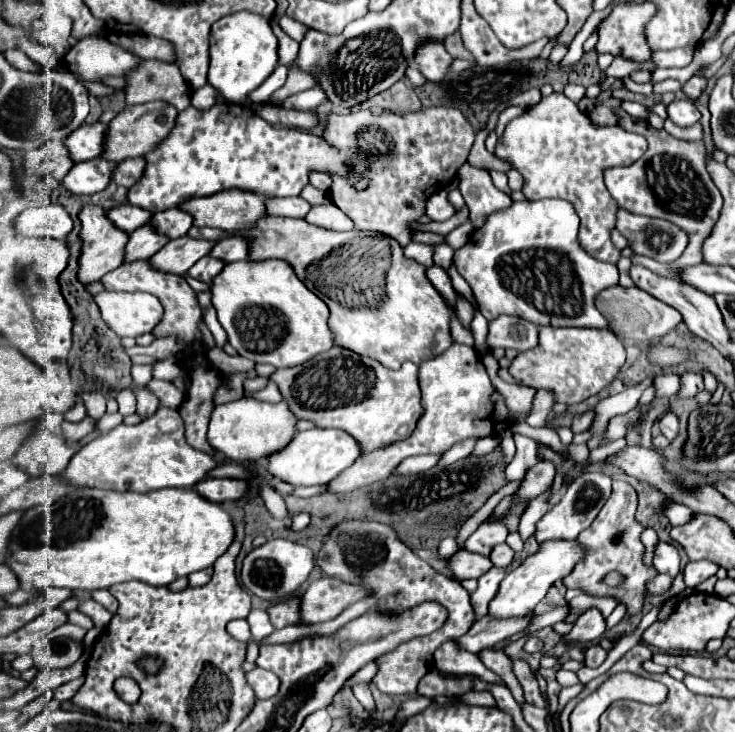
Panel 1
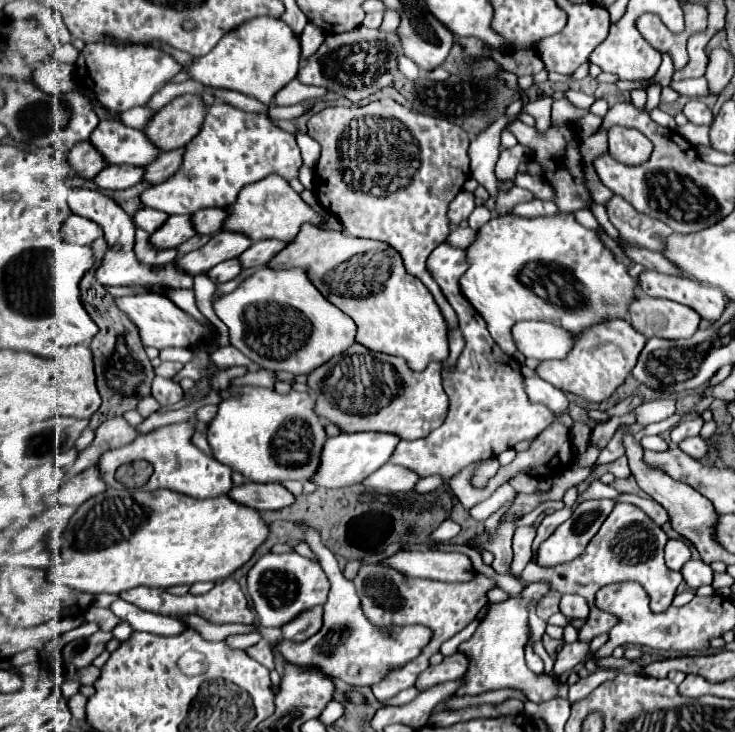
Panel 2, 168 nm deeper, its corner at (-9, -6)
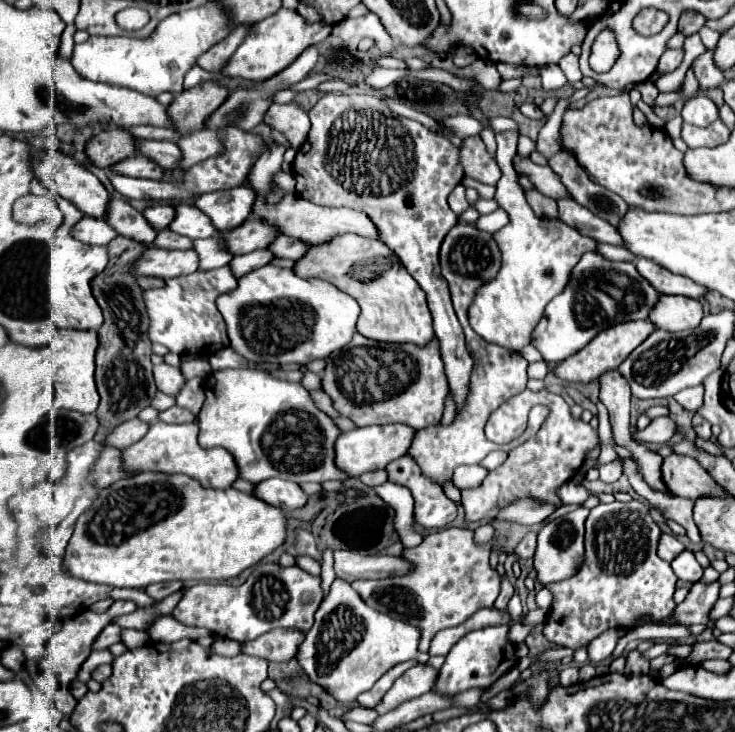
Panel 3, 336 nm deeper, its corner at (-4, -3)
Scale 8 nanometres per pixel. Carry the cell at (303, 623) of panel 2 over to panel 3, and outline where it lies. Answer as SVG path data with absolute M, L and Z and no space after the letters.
M279 628L273 632L267 632L265 636L259 636L257 640L249 640L241 644L241 654L247 656L259 656L267 662L289 662L297 656L299 644L303 640L303 632L293 632L291 628Z

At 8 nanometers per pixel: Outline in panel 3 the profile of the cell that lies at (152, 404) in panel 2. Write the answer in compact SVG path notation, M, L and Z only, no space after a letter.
M157 392L157 396L153 398L153 402L151 402L151 406L153 408L157 408L159 412L161 410L167 410L167 408L171 408L175 404L175 398L173 396L169 396L169 394L163 394L163 392Z

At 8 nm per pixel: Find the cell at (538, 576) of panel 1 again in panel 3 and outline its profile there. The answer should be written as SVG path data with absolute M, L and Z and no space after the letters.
M501 624L467 632L459 642L455 642L455 646L445 656L445 662L439 668L431 692L437 692L441 696L455 696L469 688L485 688L491 686L497 678L501 678L507 670L511 670L517 664L517 656L515 646L507 640L507 630L509 626Z

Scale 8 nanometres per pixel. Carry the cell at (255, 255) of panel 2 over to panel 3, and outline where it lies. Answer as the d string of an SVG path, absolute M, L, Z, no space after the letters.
M279 236L275 240L275 244L269 246L269 250L277 258L291 258L291 260L303 258L309 248L311 248L311 244L307 244L307 242L299 240L299 238L291 238L291 236Z

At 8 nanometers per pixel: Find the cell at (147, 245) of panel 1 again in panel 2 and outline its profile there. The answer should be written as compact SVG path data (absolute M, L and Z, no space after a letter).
M174 215L174 217L168 217L168 221L150 235L150 243L152 247L158 247L158 249L176 249L180 243L188 241L194 235L196 233L190 223L190 217Z

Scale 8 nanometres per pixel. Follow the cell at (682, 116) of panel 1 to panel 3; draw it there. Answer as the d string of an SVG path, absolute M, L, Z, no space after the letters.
M699 94L699 96L693 96L693 98L685 100L681 116L683 116L685 122L703 128L703 126L713 124L719 118L719 108L711 98Z

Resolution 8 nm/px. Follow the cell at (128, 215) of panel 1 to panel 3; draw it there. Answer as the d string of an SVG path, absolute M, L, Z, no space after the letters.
M155 204L155 206L149 206L145 212L143 212L149 220L149 224L155 228L155 230L161 230L161 228L167 228L173 218L175 218L175 208L169 206L169 204Z

